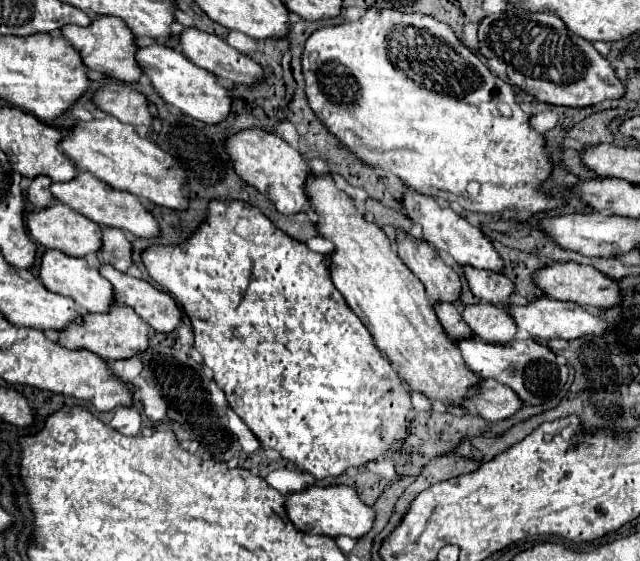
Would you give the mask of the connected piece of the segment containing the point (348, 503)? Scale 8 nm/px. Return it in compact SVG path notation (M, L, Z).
M334 484L334 486L308 486L300 492L292 492L290 496L286 496L284 502L284 510L286 516L290 518L290 522L306 532L306 534L324 534L324 536L352 536L352 538L360 538L364 536L374 522L374 510L370 506L366 506L354 488L344 486L344 484Z

